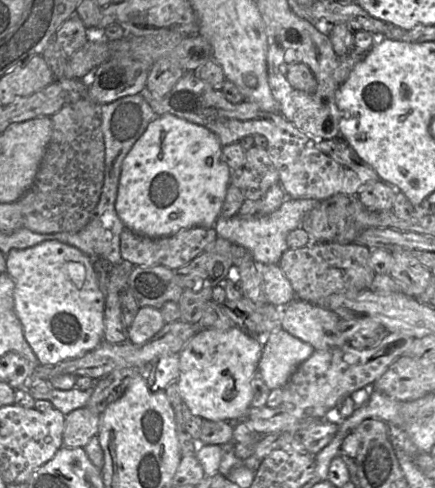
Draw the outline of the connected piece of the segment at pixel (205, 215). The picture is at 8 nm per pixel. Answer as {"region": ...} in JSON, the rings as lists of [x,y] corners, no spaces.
{"region":[[[169,113],[154,118],[122,162],[115,211],[125,228],[145,237],[161,238],[194,227],[213,227],[231,179],[231,169],[221,159],[221,148],[218,137],[204,126]]]}

